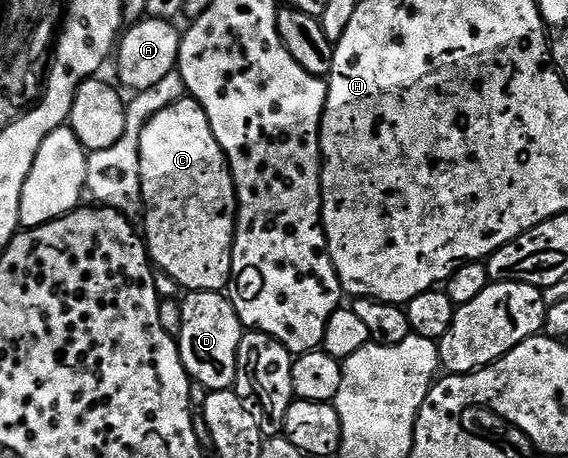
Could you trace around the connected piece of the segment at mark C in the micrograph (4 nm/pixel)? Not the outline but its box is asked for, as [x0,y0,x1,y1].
[139,98,236,292]

